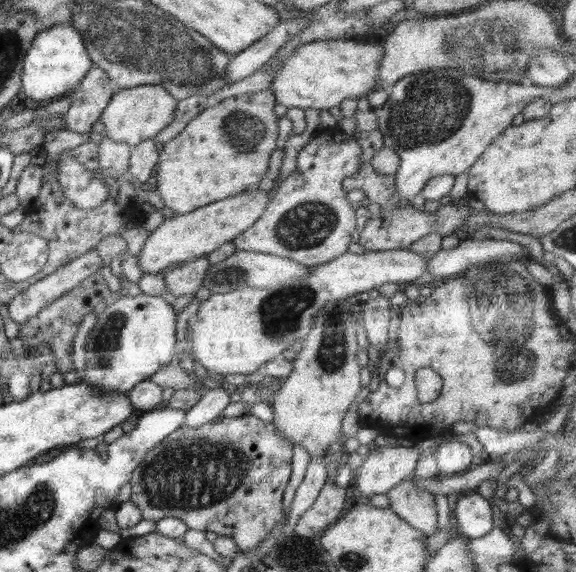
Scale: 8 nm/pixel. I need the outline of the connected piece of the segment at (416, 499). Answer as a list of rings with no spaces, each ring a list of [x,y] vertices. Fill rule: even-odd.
[[[412,478],[397,484],[387,492],[387,496],[390,500],[389,508],[408,524],[429,535],[438,530],[434,495],[415,485]]]

